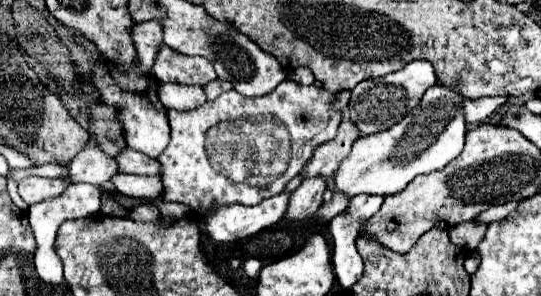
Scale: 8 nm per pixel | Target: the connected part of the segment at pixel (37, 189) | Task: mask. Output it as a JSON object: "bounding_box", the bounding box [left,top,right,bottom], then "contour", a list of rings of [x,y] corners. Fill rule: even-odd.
{"bounding_box":[19,177,69,205],"contour":[[[25,177],[19,183],[19,195],[23,197],[25,203],[33,205],[43,199],[59,197],[61,191],[69,187],[67,179],[43,179],[43,177]]]}

